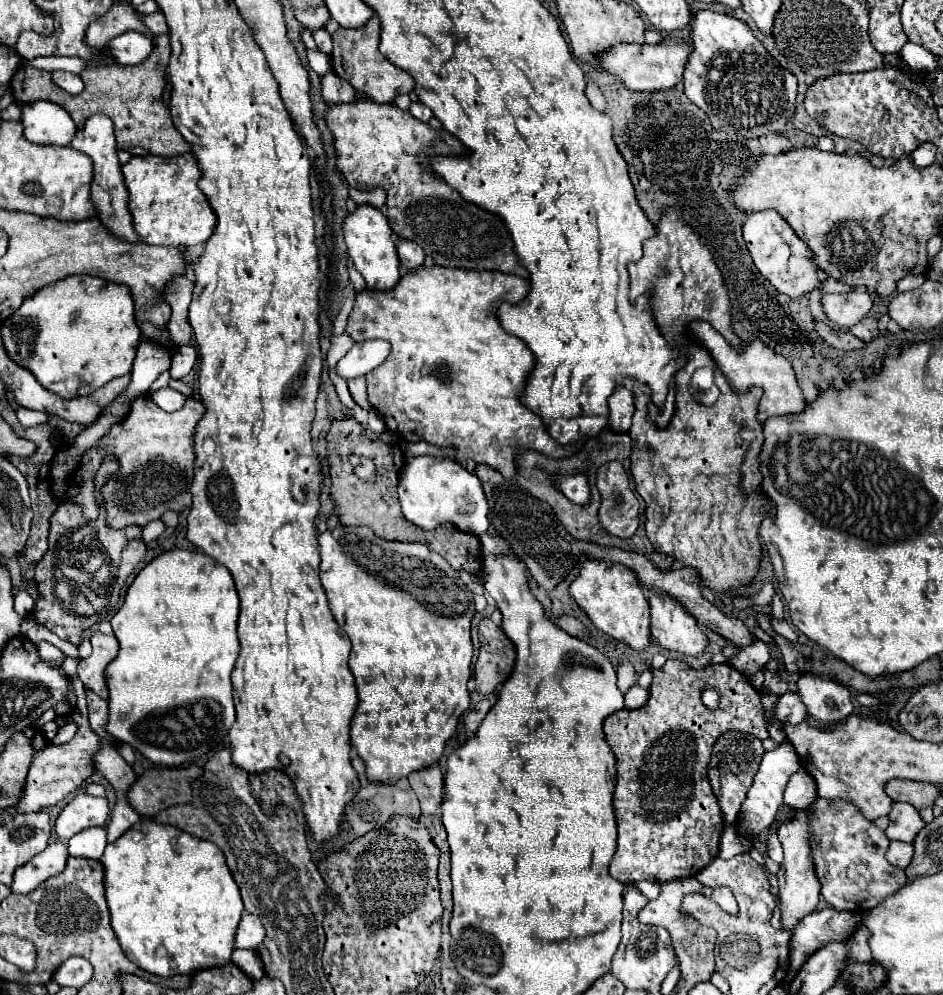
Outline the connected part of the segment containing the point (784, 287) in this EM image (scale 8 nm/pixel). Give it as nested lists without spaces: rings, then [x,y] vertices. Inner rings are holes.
[[[774,209],[746,215],[746,219],[742,223],[742,233],[744,233],[744,241],[752,255],[756,269],[780,293],[786,293],[788,297],[800,297],[800,295],[820,287],[822,281],[818,279],[818,269],[810,259],[810,249],[794,235],[790,225],[786,225],[786,221]]]

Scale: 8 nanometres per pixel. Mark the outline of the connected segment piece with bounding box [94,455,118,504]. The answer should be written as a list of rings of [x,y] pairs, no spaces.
[[[106,455],[106,459],[102,459],[100,468],[94,479],[95,489],[98,489],[95,492],[95,497],[99,504],[101,504],[99,497],[102,497],[99,491],[106,479],[108,479],[111,474],[116,473],[116,469],[118,469],[118,461],[116,461],[116,457],[114,457],[114,455]]]

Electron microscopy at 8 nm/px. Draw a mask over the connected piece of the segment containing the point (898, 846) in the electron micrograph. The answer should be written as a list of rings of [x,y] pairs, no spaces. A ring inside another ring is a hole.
[[[890,841],[890,849],[886,853],[886,859],[892,865],[898,867],[908,867],[912,861],[912,843],[898,843],[898,841]]]

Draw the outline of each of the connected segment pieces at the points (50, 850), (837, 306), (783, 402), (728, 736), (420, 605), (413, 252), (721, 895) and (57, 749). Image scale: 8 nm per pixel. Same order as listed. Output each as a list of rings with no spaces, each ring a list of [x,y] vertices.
[[[56,841],[46,847],[38,857],[30,859],[26,865],[18,867],[12,881],[12,893],[32,893],[42,881],[46,881],[52,875],[58,875],[66,867],[68,849],[62,841]]]
[[[854,289],[850,293],[826,293],[822,295],[822,305],[830,321],[838,327],[852,327],[868,315],[872,309],[872,297],[864,289]]]
[[[692,323],[690,335],[694,335],[694,339],[698,339],[698,343],[702,343],[702,347],[706,347],[706,351],[710,351],[710,357],[714,359],[716,367],[724,373],[726,381],[730,383],[730,387],[736,393],[746,393],[750,387],[760,387],[764,391],[757,410],[757,418],[762,423],[768,417],[798,413],[804,409],[806,399],[796,383],[790,361],[786,357],[778,355],[774,349],[766,347],[766,343],[762,343],[762,339],[754,339],[754,343],[742,341],[740,347],[734,347],[732,343],[726,343],[724,335],[718,335],[718,331],[714,331],[708,323]]]
[[[730,731],[724,733],[712,749],[712,761],[708,765],[708,779],[712,785],[712,791],[718,799],[718,805],[722,809],[722,817],[724,817],[724,827],[730,827],[730,823],[736,821],[736,813],[740,809],[740,803],[748,791],[748,787],[752,785],[752,779],[758,771],[758,765],[762,761],[764,755],[764,747],[762,741],[756,739],[754,735],[746,735],[746,733],[738,733],[738,731]]]
[[[338,525],[332,531],[324,531],[318,537],[318,545],[320,545],[320,579],[322,579],[322,587],[326,591],[328,597],[328,607],[334,615],[334,619],[344,631],[348,633],[350,641],[352,641],[352,651],[350,651],[350,671],[354,673],[356,679],[356,689],[358,689],[358,707],[356,713],[352,717],[350,723],[350,743],[358,749],[358,755],[362,757],[362,761],[366,763],[366,775],[370,779],[370,783],[378,781],[378,783],[396,783],[402,777],[408,777],[414,771],[426,769],[434,763],[438,763],[446,739],[452,737],[456,725],[458,725],[458,717],[468,711],[470,705],[470,695],[466,689],[466,683],[470,679],[470,663],[472,663],[472,641],[470,641],[470,621],[476,613],[474,609],[474,593],[462,583],[460,575],[456,569],[452,569],[438,553],[430,551],[430,547],[426,547],[424,543],[400,543],[400,541],[386,541],[380,539],[378,535],[374,535],[372,529],[368,527],[344,527]]]
[[[396,239],[396,249],[398,249],[398,257],[404,269],[414,269],[424,263],[422,247],[410,243],[410,239]]]
[[[716,887],[716,889],[712,891],[712,897],[714,897],[714,901],[716,901],[724,911],[730,911],[730,913],[736,913],[736,911],[738,911],[738,905],[736,905],[736,901],[734,901],[734,895],[732,895],[732,891],[730,891],[728,887]]]
[[[70,677],[72,687],[76,691],[76,707],[72,711],[72,719],[76,719],[78,733],[76,737],[66,743],[66,745],[46,745],[42,751],[34,753],[34,759],[30,763],[30,771],[26,773],[26,783],[22,787],[20,801],[12,807],[18,813],[28,813],[28,811],[40,811],[44,807],[50,807],[54,803],[60,803],[66,795],[76,791],[82,781],[86,781],[92,775],[90,767],[90,755],[98,749],[98,737],[88,725],[88,701],[86,701],[86,691],[80,681],[80,677]]]

